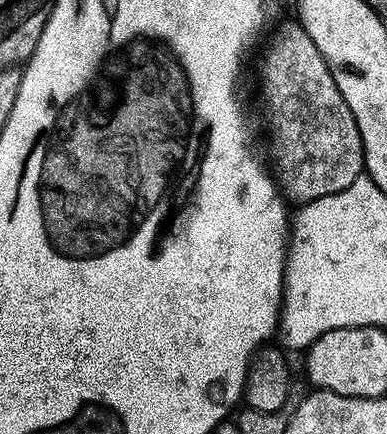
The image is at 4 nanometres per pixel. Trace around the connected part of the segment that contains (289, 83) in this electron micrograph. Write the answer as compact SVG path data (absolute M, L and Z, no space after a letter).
M293 19L291 21L289 25L285 26L284 29L268 43L267 50L263 53L263 62L259 65L259 97L263 100L263 113L267 116L267 129L271 132L271 157L275 160L276 170L274 169L274 172L281 182L282 196L291 203L294 203L294 201L306 203L321 199L325 195L337 195L337 191L345 191L357 178L364 176L363 140L361 139L361 131L353 119L353 111L349 111L349 103L345 103L341 91L337 91L337 83L333 79L331 68L325 63L321 51L317 51L313 39L309 39L309 35L303 30L298 20Z

